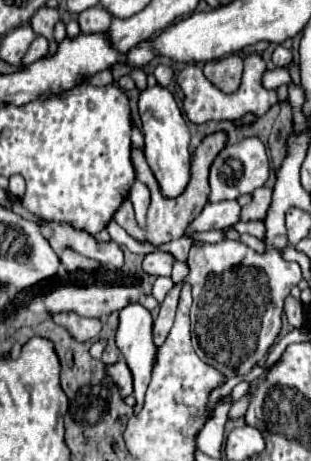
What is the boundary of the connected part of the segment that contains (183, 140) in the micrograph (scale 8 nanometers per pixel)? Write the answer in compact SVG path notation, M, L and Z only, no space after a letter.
M158 83L154 87L146 87L140 93L138 111L140 111L140 119L142 119L146 161L152 169L154 177L158 179L162 193L166 197L178 197L190 181L190 151L188 151L190 133L188 133L186 121L182 117L182 111L178 109L174 95Z

